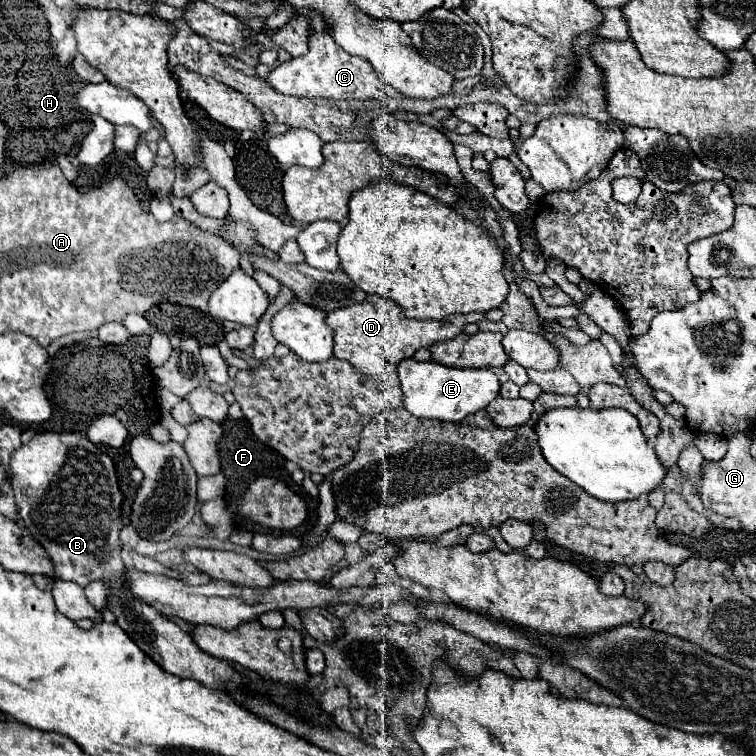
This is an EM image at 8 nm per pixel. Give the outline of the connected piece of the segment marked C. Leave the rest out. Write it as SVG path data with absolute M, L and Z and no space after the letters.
M312 34L308 42L308 52L304 56L292 58L276 66L268 82L282 94L288 96L310 96L310 98L334 98L334 100L366 100L366 98L402 98L402 94L392 92L390 86L374 72L374 66L360 56L350 56L344 52L330 34Z

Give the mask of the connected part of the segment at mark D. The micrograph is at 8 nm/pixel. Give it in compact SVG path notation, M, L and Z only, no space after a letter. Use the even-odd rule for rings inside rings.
M370 294L362 300L362 304L326 312L326 324L332 328L336 338L336 358L350 362L356 372L368 376L394 372L398 362L404 358L412 358L420 346L430 348L436 342L452 340L464 330L466 324L480 322L482 318L484 314L454 314L446 316L446 320L412 320L402 314L402 308L398 308L398 304Z

